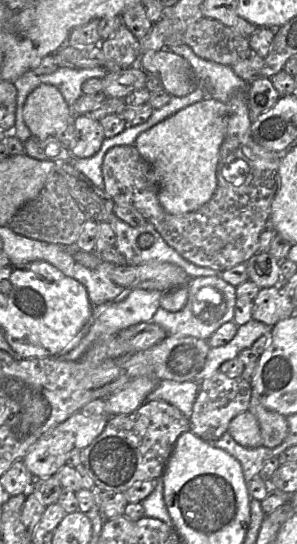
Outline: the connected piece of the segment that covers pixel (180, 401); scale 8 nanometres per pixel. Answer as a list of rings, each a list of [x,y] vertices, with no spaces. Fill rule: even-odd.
[[[163,380],[147,396],[145,402],[165,401],[177,407],[187,418],[190,418],[198,390],[198,382],[194,380],[185,382]]]

